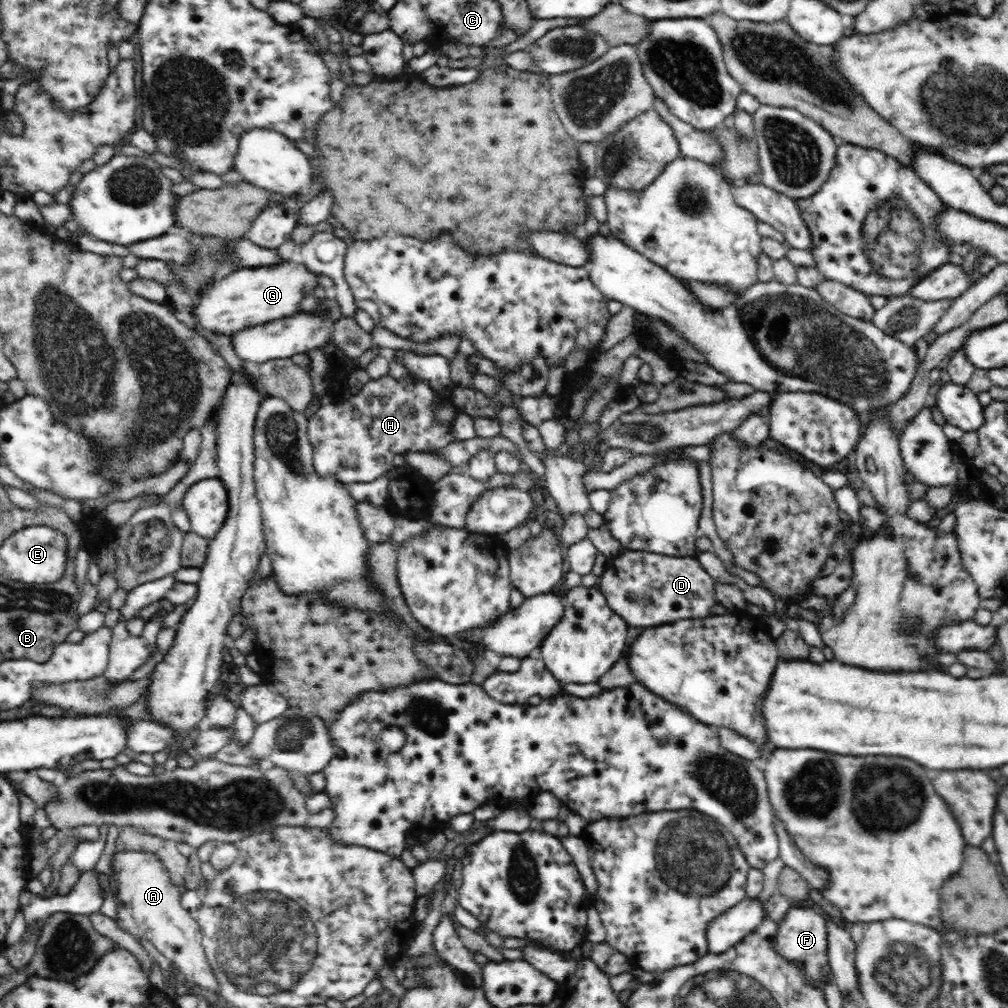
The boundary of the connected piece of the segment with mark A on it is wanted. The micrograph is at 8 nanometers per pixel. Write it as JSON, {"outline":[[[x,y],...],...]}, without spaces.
{"outline":[[[124,851],[113,854],[116,878],[118,927],[136,939],[152,943],[170,962],[174,962],[186,980],[201,989],[218,992],[219,982],[209,965],[202,945],[202,931],[195,915],[182,907],[180,890],[170,881],[170,874],[153,852]]]}

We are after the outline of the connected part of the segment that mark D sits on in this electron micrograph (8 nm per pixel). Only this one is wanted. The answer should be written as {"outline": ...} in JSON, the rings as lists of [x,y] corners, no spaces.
{"outline":[[[623,549],[620,556],[606,561],[605,571],[598,576],[598,590],[602,591],[610,608],[620,615],[628,626],[645,628],[673,623],[680,619],[697,619],[712,615],[710,608],[716,605],[715,588],[717,583],[702,565],[698,558],[666,556],[640,550]]]}

